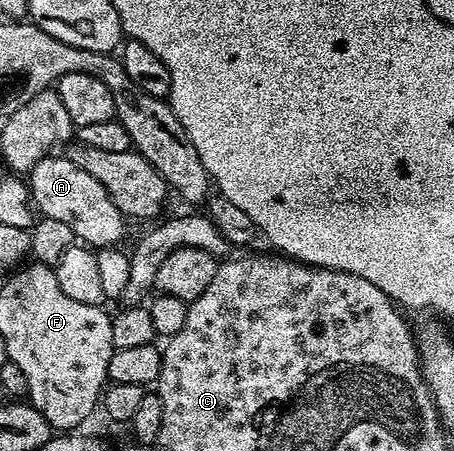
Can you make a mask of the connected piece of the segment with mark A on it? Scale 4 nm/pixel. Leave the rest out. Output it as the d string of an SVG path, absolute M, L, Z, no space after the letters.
M62 154L46 155L37 161L37 165L33 165L29 172L29 190L36 212L44 219L69 225L80 244L92 249L122 244L125 217L117 205L113 205L109 193L105 193L105 185L101 185L97 177L89 177L85 169L77 169L77 165Z

